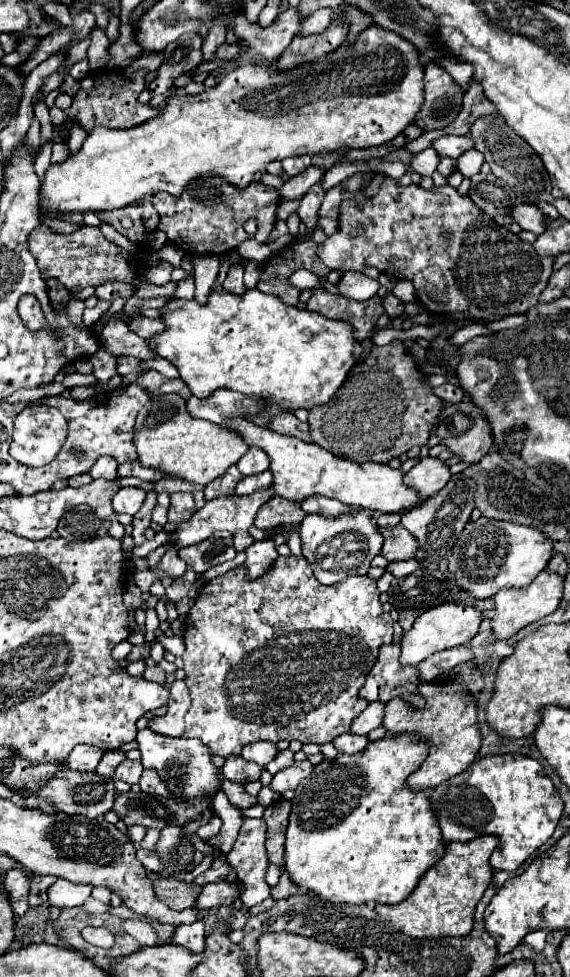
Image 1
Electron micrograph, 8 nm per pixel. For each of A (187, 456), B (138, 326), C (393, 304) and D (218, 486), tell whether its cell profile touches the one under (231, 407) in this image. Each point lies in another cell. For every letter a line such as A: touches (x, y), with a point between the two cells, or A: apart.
A: touches (198, 418)
B: apart
C: apart
D: apart

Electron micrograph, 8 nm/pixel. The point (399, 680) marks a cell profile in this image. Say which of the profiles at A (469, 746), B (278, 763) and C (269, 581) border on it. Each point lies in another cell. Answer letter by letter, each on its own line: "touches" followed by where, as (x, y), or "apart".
A: touches (407, 702)
B: apart
C: touches (369, 672)

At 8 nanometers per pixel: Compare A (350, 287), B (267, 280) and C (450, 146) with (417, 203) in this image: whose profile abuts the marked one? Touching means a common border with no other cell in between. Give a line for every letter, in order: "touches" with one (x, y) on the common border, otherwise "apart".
A: touches (352, 270)
B: touches (321, 259)
C: apart

